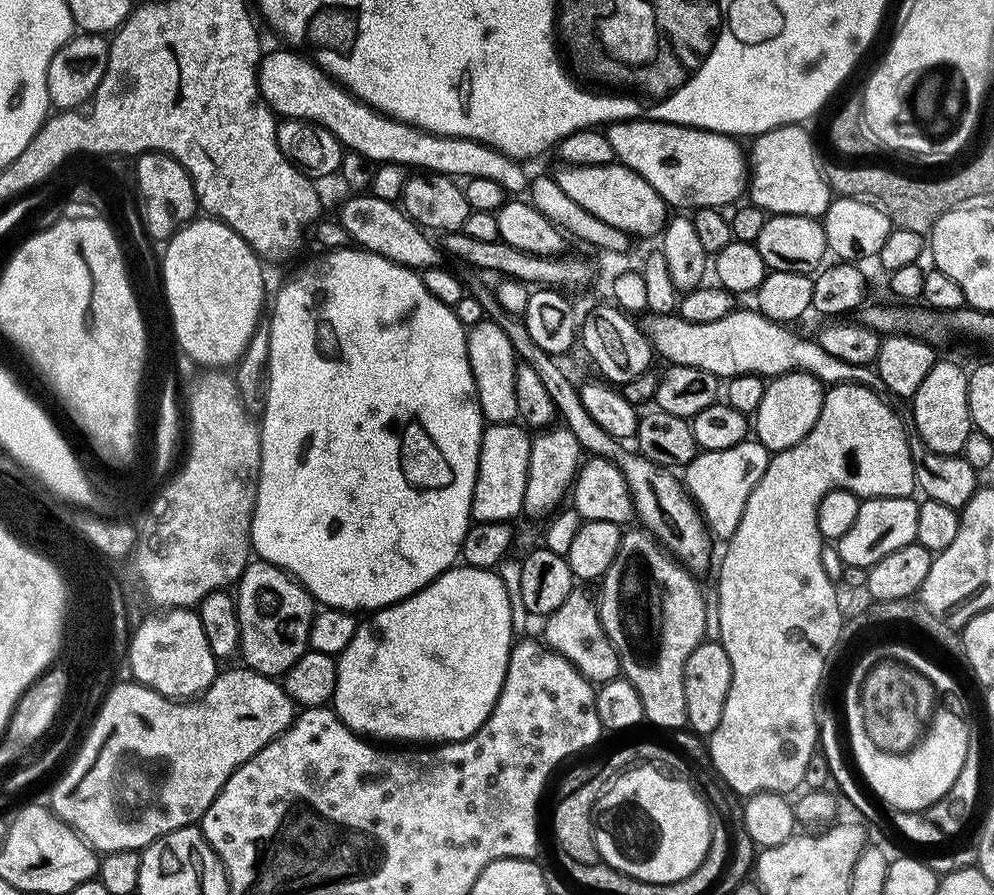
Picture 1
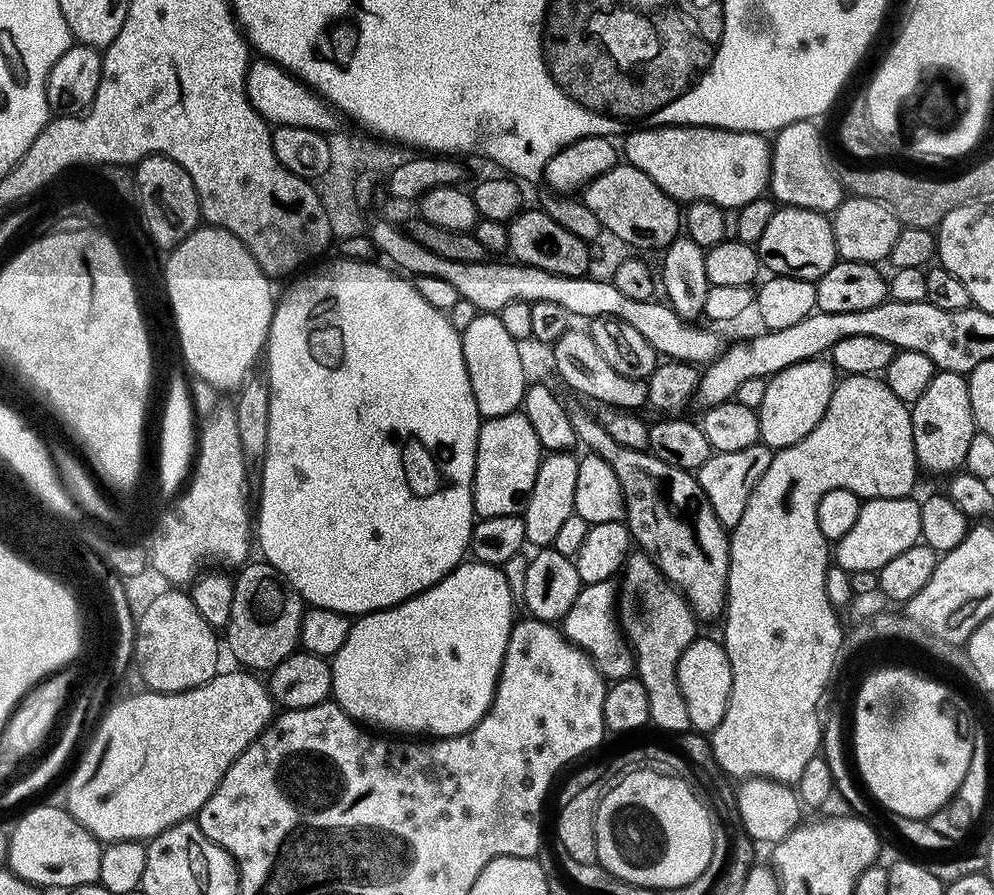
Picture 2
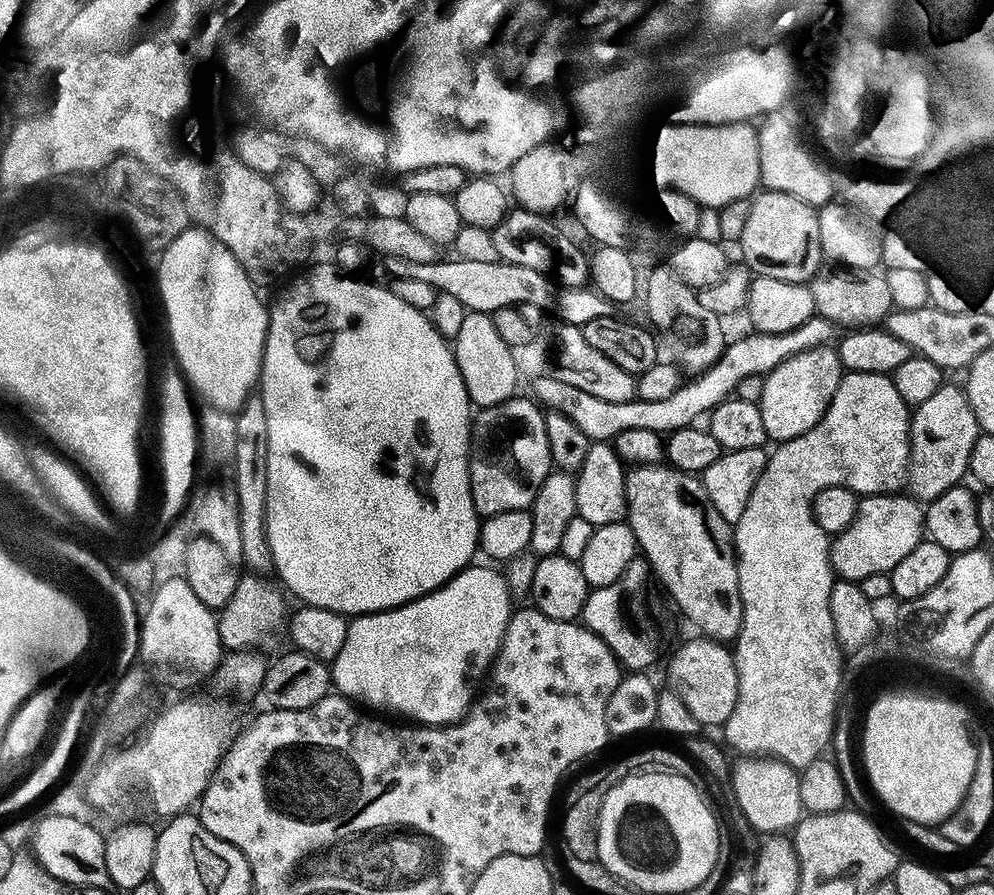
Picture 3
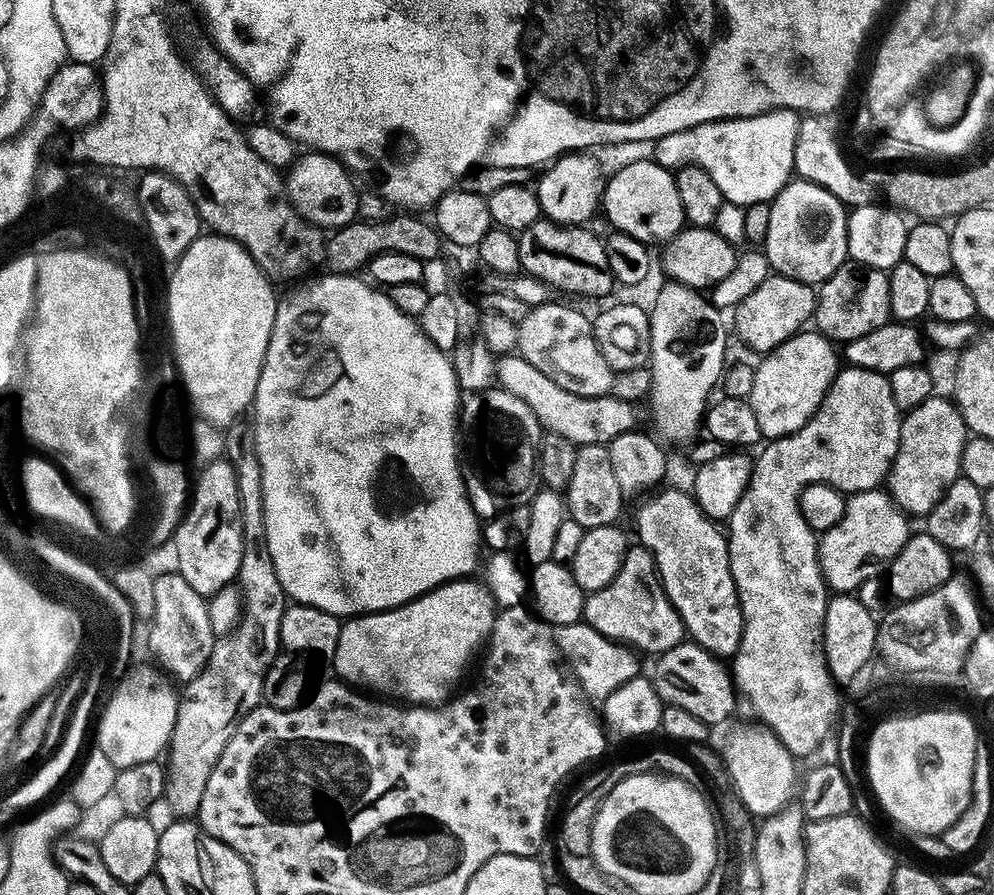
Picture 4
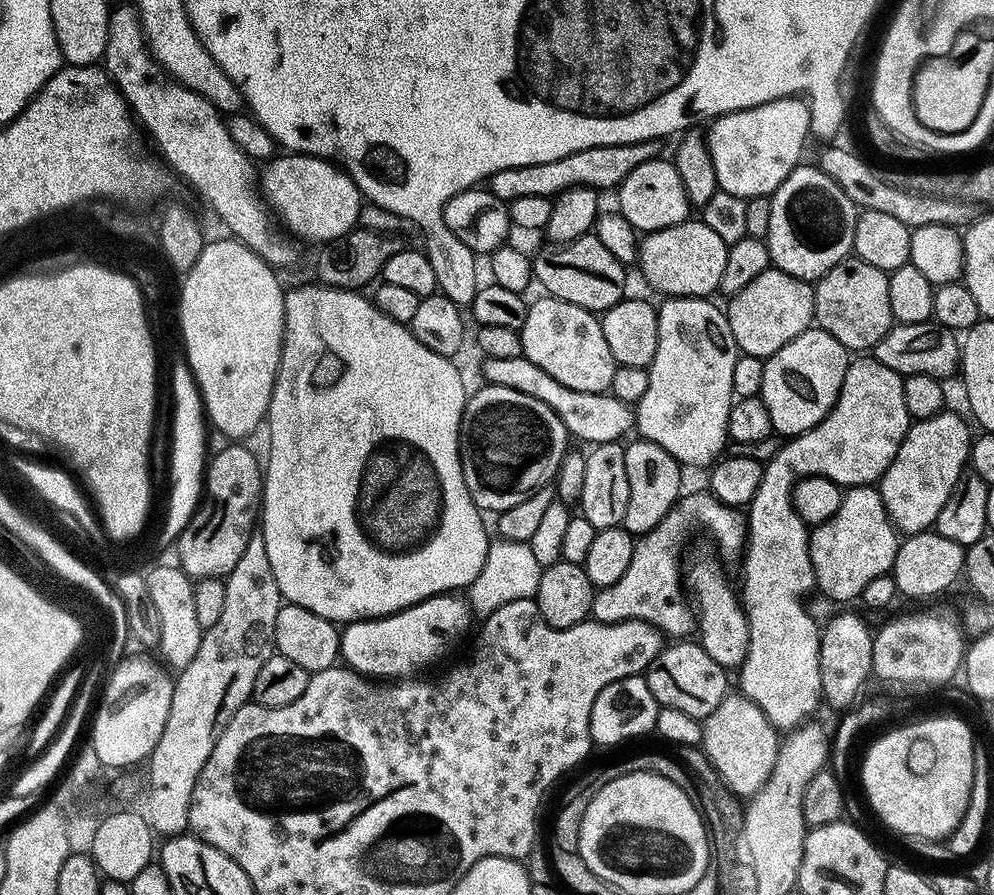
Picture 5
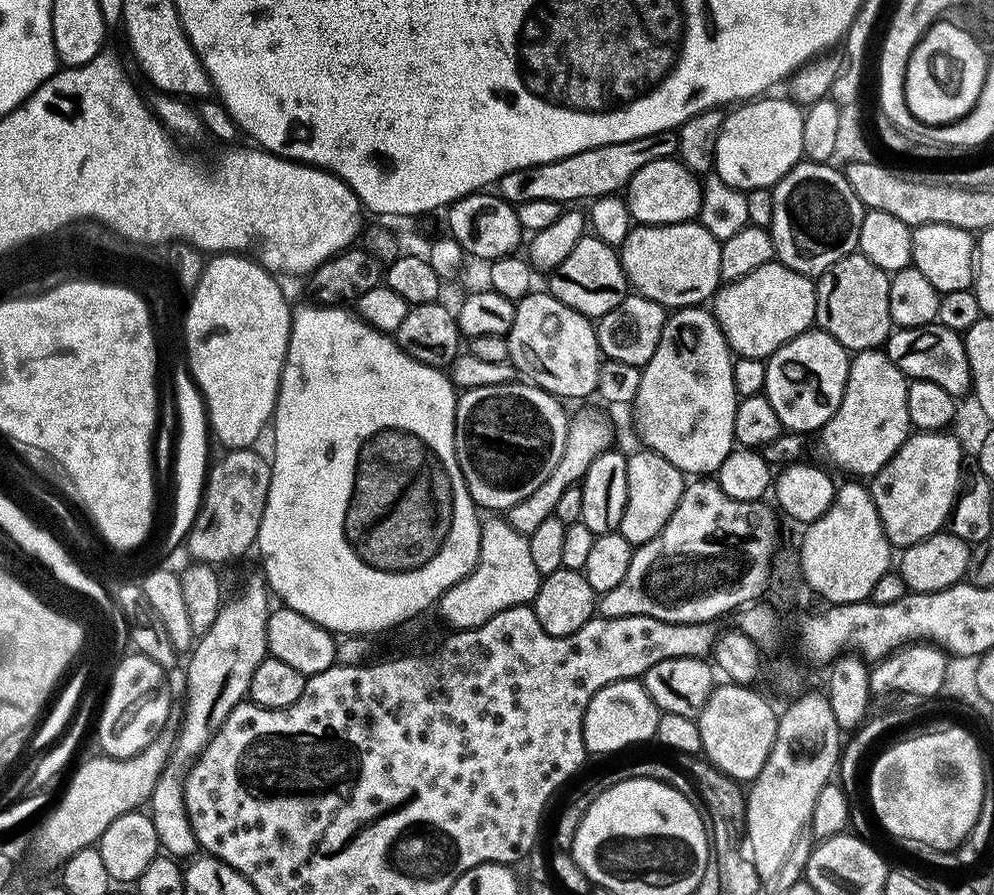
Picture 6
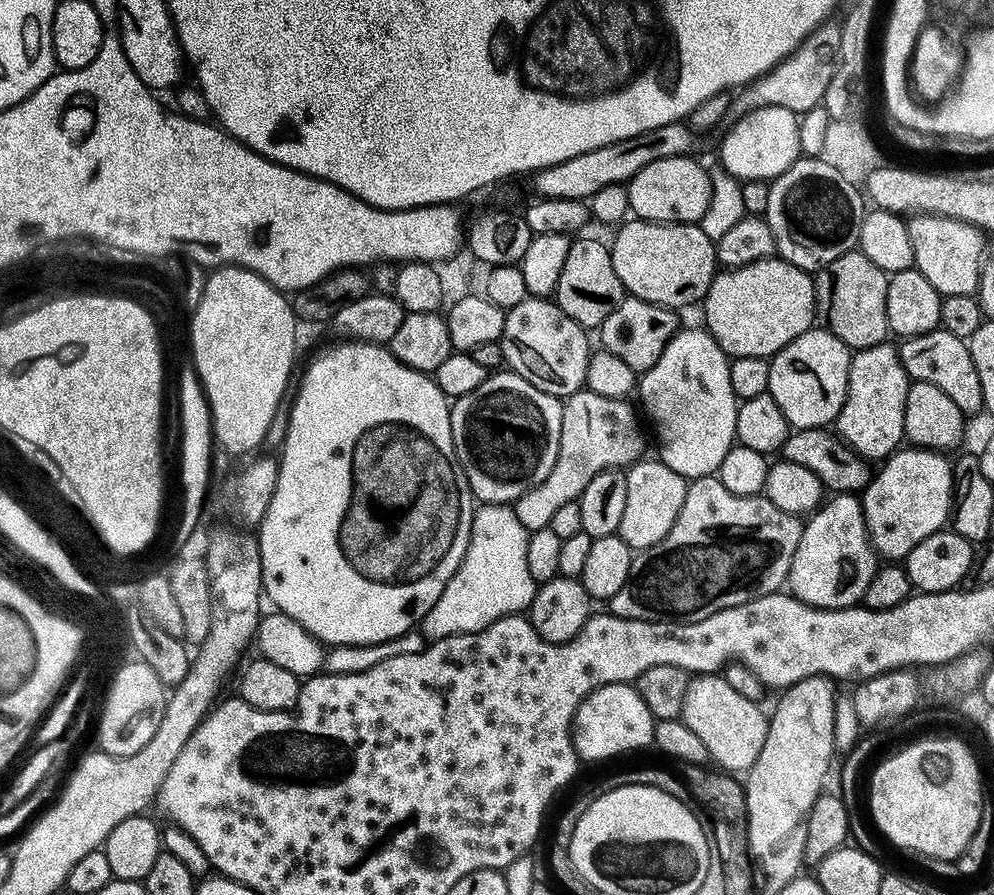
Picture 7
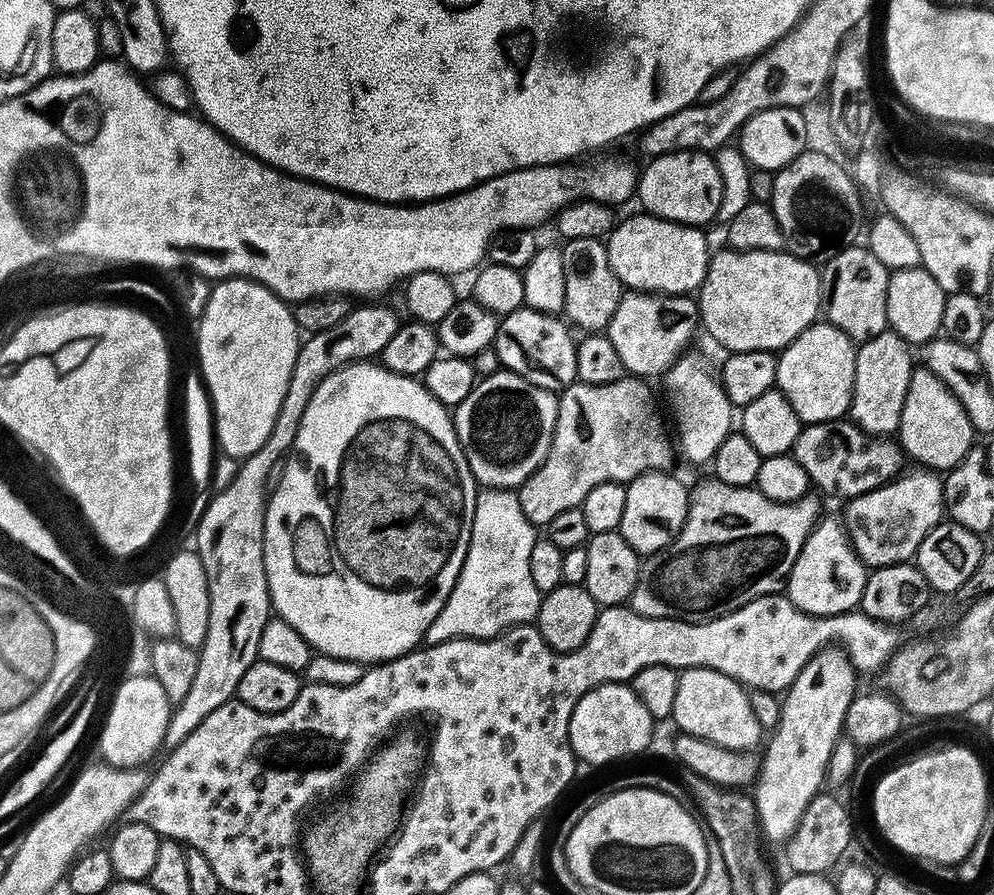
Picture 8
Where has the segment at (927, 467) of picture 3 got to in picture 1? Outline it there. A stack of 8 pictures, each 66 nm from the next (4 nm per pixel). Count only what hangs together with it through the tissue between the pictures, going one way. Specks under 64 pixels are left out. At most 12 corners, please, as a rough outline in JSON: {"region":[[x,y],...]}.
{"region":[[937,359],[910,397],[923,443],[963,453],[969,373]]}

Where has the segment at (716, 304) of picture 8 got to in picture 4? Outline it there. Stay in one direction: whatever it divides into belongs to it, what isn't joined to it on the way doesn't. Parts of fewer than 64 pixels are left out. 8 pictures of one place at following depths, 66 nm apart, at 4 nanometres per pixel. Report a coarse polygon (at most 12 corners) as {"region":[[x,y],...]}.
{"region":[[769,274],[734,309],[740,336],[767,354],[816,311],[813,285]]}

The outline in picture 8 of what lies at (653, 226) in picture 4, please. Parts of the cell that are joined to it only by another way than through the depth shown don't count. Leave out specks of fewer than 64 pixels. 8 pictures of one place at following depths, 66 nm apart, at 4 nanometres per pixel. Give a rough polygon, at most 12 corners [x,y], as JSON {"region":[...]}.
{"region":[[711,152],[651,157],[645,213],[705,226],[725,207]]}

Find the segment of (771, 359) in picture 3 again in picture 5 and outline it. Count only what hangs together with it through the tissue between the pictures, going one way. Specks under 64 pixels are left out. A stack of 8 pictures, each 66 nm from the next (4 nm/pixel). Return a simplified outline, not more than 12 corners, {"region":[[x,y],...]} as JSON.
{"region":[[523,354],[484,379],[546,402],[569,437],[614,444],[634,428],[617,396],[570,390]]}

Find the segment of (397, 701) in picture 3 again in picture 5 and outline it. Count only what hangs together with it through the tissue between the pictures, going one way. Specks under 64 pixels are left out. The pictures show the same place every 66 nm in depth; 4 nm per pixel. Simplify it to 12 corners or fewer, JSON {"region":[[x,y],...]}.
{"region":[[441,594],[343,625],[339,659],[385,682],[436,664],[474,613]]}

